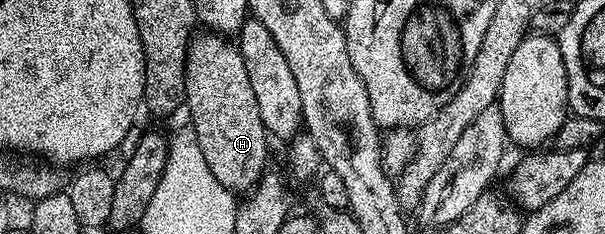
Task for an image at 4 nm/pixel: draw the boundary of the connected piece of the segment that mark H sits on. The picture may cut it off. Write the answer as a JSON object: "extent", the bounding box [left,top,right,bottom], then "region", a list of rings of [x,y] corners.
{"extent":[186,30,268,194],"region":[[[204,30],[193,35],[188,46],[186,62],[186,112],[192,115],[190,127],[198,138],[198,146],[202,146],[202,154],[206,157],[206,166],[210,166],[210,174],[226,186],[234,194],[247,194],[256,187],[264,177],[268,164],[268,131],[262,126],[262,114],[258,114],[258,98],[254,98],[254,89],[250,87],[250,74],[246,70],[246,62],[242,62],[242,54],[235,43],[232,44],[227,35]]]}

